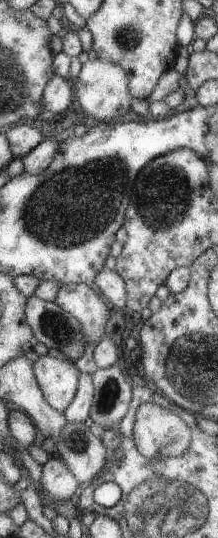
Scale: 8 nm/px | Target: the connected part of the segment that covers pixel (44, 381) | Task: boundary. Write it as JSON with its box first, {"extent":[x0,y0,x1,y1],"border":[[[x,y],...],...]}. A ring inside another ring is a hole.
{"extent":[33,354,81,412],"border":[[[46,354],[39,356],[33,363],[33,372],[44,399],[54,409],[63,412],[72,403],[77,392],[81,372],[76,364]]]}

